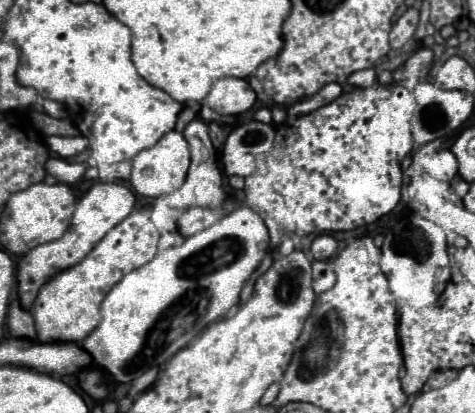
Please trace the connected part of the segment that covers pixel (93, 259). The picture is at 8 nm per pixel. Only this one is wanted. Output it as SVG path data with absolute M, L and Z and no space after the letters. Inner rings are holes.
M150 208L136 210L126 220L122 220L116 228L112 228L96 248L76 266L54 274L38 292L32 304L32 316L36 322L36 334L40 342L82 342L98 324L100 324L100 302L104 300L106 292L126 272L140 268L142 264L150 262L158 252L158 230L150 222Z

